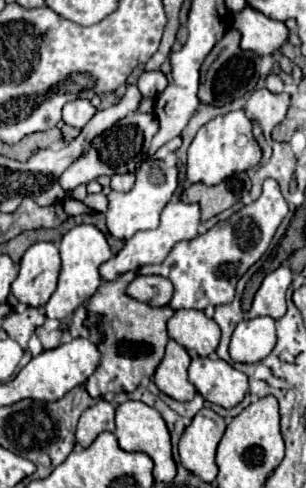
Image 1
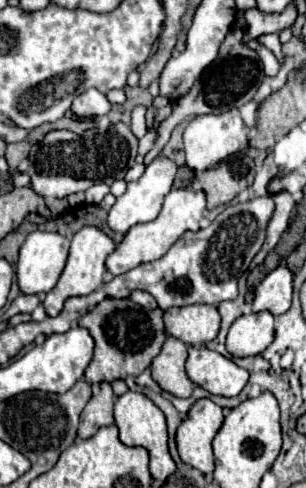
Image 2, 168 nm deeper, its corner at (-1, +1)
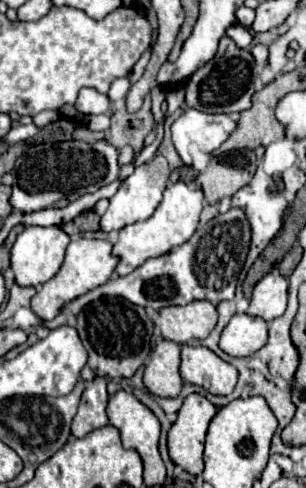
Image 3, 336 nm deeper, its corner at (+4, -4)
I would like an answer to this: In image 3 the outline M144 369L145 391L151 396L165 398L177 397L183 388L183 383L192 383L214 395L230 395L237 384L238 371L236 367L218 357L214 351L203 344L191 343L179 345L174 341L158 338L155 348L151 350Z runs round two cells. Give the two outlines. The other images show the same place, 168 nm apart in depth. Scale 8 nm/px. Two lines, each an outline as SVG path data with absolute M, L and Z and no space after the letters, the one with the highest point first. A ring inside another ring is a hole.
M158 338L144 369L145 391L151 396L177 397L183 388L180 378L181 346L174 341Z
M203 344L181 345L180 378L214 395L230 395L237 384L236 367Z

